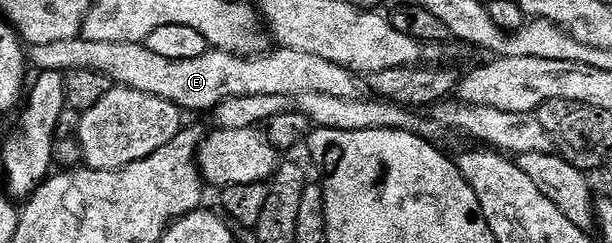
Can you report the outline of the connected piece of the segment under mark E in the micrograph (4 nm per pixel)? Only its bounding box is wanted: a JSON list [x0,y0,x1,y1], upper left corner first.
[27,37,363,113]

